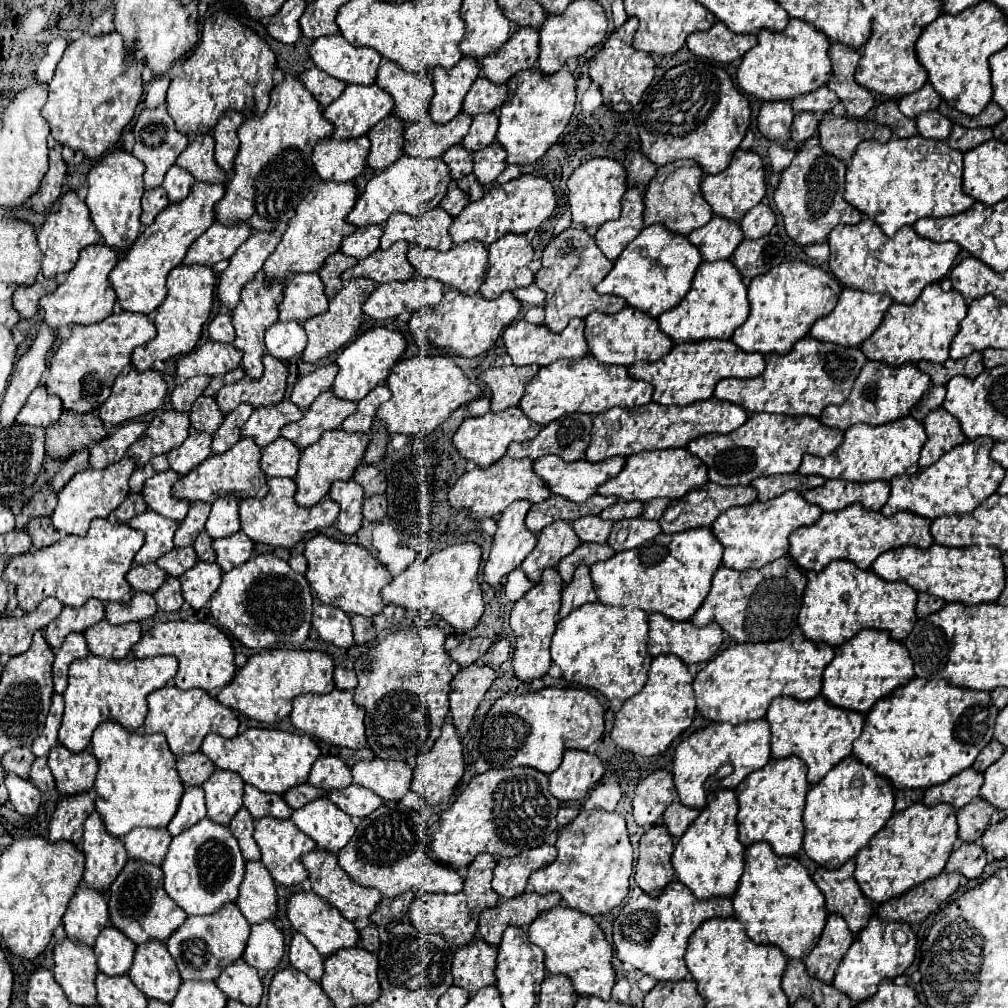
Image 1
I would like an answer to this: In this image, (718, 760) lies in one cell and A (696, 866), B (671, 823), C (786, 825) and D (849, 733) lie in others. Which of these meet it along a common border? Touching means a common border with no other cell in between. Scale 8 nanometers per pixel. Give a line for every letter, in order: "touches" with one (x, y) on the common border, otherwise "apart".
A: touches (715, 791)
B: touches (687, 805)
C: touches (750, 773)
D: touches (770, 736)

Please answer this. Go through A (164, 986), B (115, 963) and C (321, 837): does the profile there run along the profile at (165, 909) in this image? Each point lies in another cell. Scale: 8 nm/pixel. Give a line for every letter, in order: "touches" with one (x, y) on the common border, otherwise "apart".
A: touches (151, 940)
B: touches (123, 933)
C: apart

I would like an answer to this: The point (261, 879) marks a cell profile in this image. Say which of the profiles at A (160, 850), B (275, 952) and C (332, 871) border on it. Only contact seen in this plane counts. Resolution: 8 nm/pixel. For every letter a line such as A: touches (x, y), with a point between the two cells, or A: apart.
A: apart
B: touches (262, 922)
C: apart

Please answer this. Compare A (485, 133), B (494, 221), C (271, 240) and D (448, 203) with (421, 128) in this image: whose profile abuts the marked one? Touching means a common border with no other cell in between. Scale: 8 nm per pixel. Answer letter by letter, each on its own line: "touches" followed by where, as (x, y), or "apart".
A: touches (468, 130)
B: apart
C: apart
D: apart

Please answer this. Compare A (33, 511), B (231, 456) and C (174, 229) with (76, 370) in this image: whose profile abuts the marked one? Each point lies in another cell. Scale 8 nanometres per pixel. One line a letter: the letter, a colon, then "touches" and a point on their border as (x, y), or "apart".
A: apart
B: apart
C: touches (135, 312)

